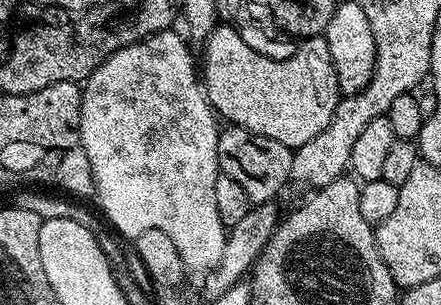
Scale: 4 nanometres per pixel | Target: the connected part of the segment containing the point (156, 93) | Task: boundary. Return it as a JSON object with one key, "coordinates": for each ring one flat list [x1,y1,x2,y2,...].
{"coordinates":[[163,29,110,54,83,82,79,130,94,175,94,197,100,200,106,221,108,216,107,224,121,238,128,239,151,229,166,231,178,247,182,263,191,272,193,269,204,275,219,265,228,238,214,200,214,183,222,176,218,163,221,126,216,125,217,114,204,94,197,62,192,62,185,38,181,37,172,29]]}

